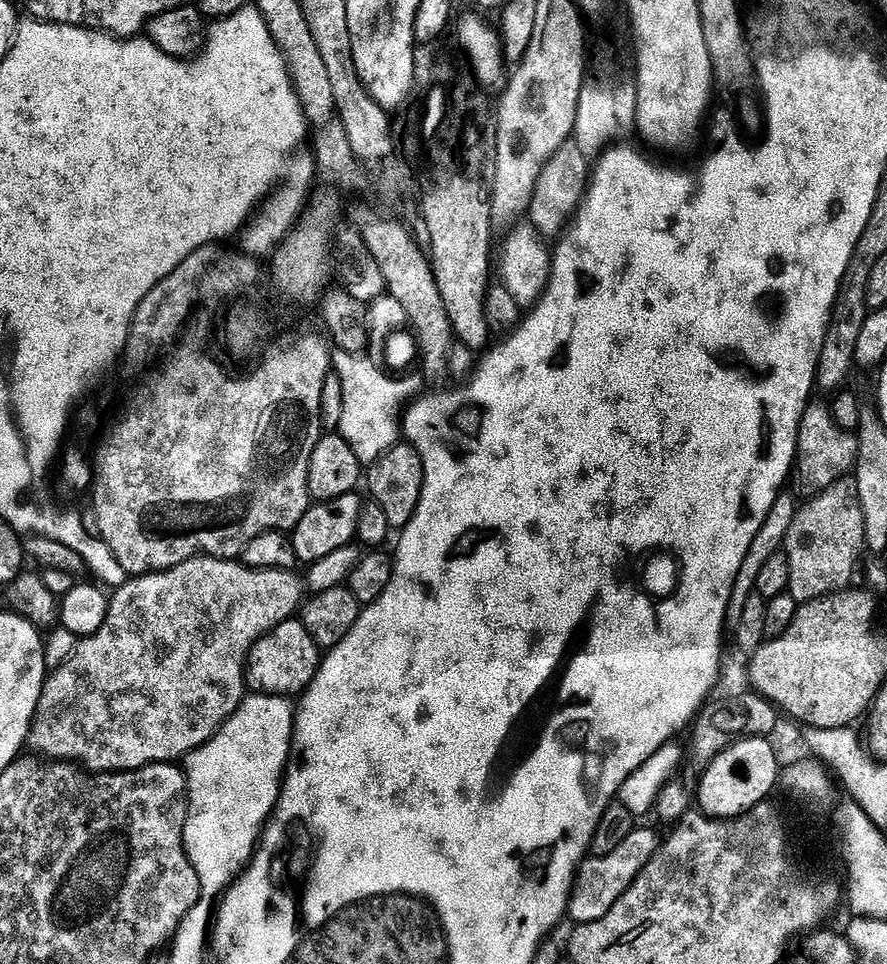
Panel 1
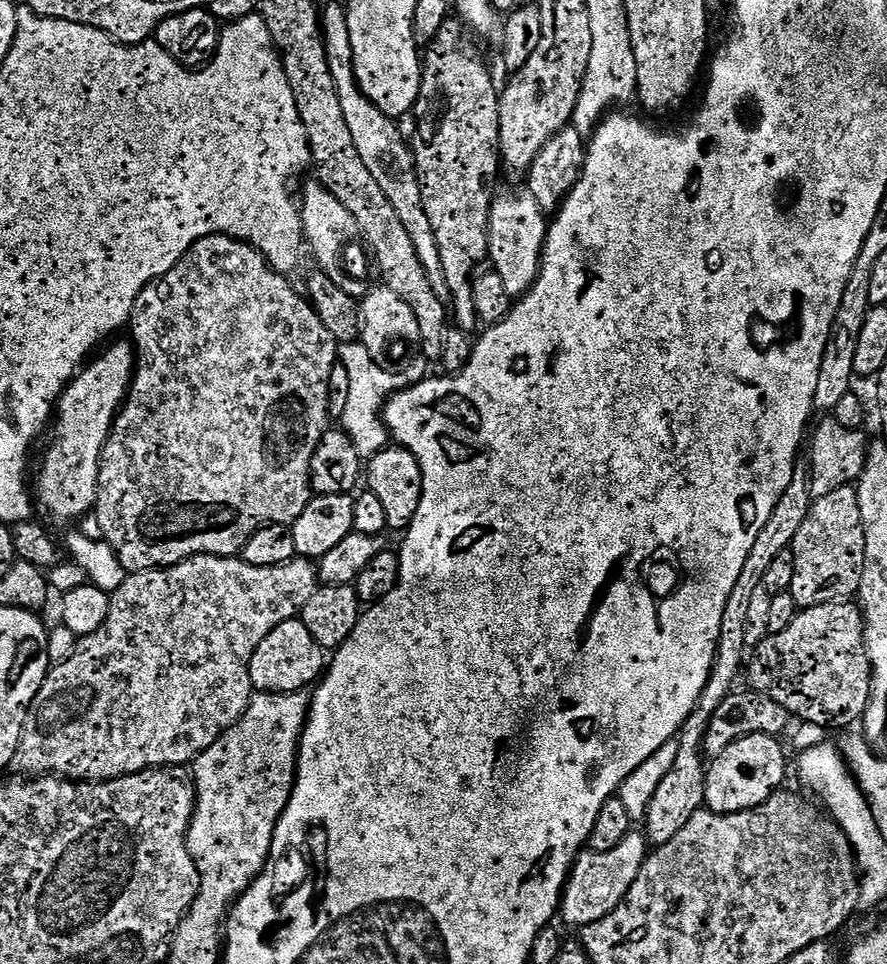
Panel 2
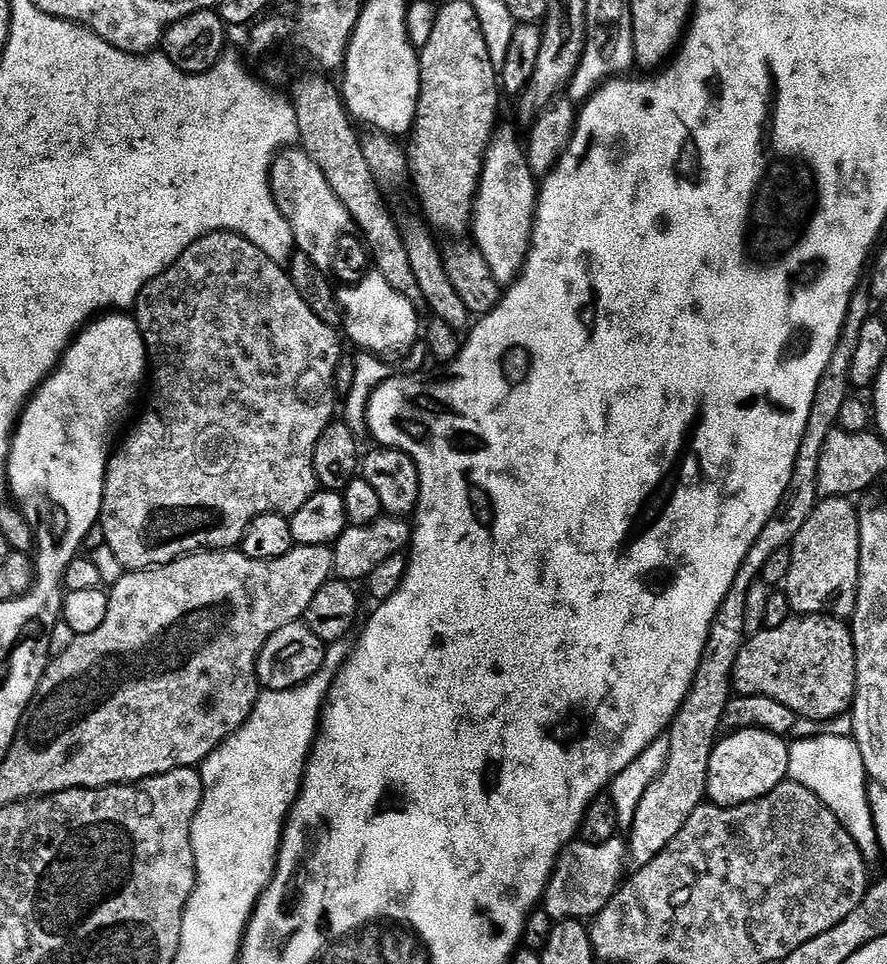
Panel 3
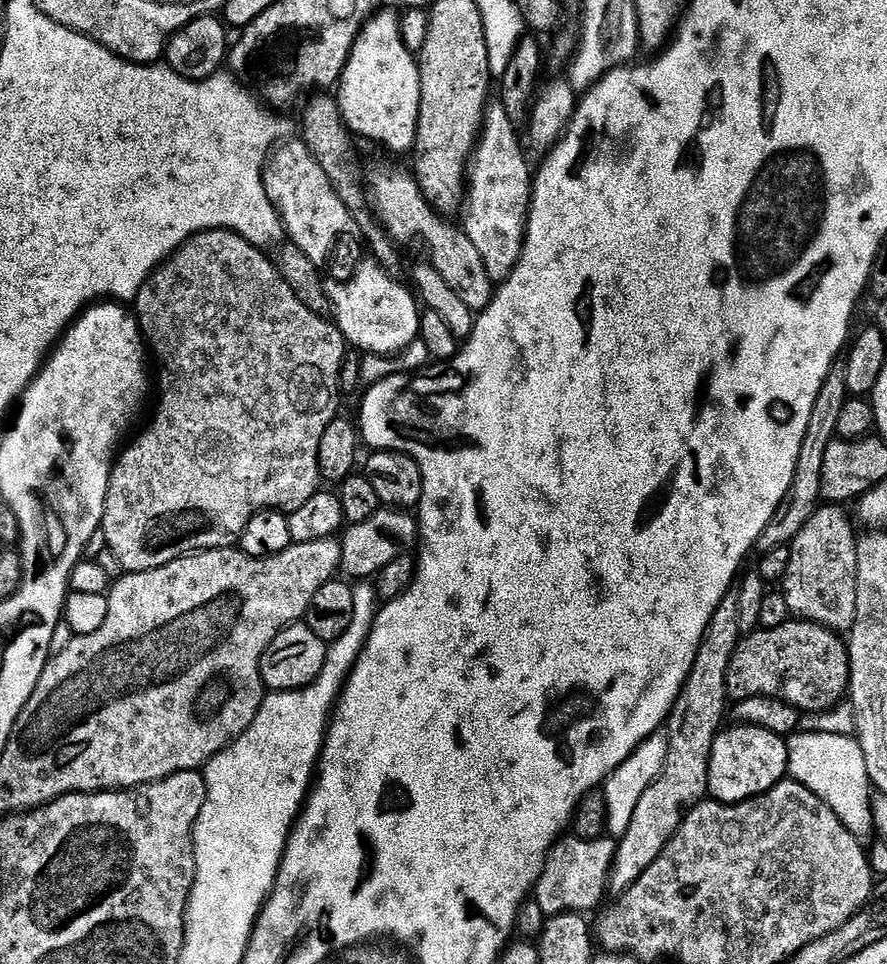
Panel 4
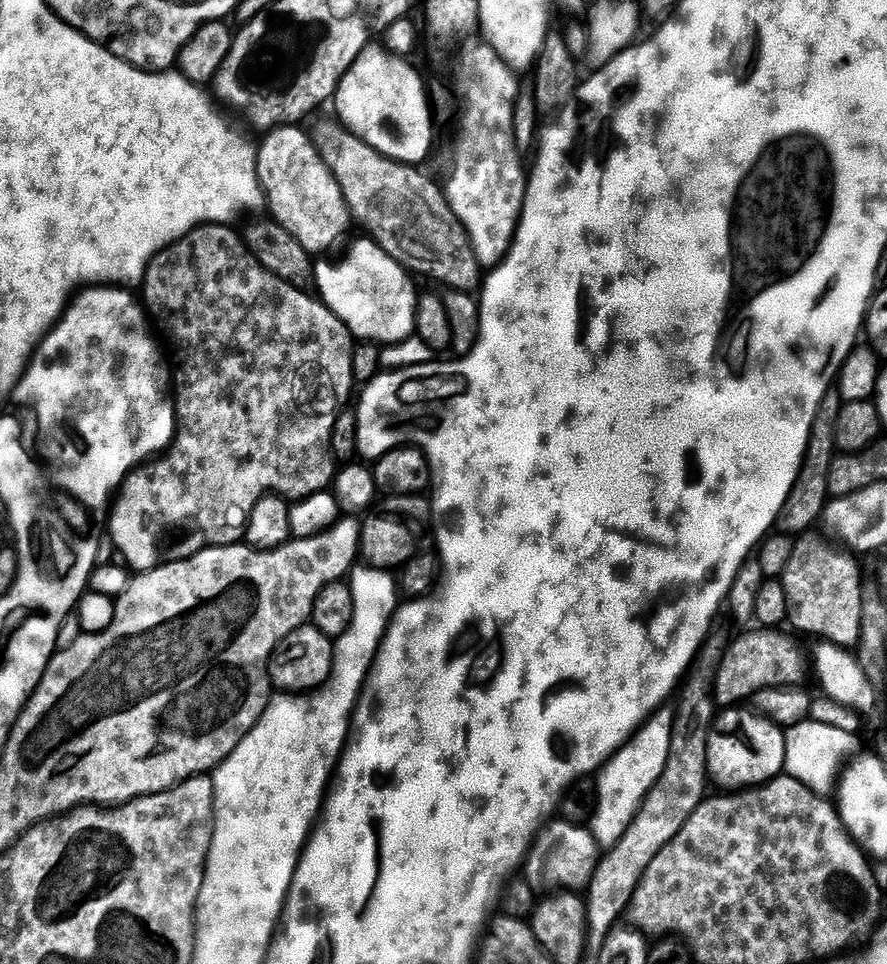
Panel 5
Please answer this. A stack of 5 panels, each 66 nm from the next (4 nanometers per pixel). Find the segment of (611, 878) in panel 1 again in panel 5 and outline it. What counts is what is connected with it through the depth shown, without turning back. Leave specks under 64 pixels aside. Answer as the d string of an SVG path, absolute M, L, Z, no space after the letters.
M563 818L553 819L540 829L539 836L532 842L532 849L522 868L522 876L536 894L557 892L583 893L594 878L594 870L602 855L601 845L597 844L587 827L567 824Z

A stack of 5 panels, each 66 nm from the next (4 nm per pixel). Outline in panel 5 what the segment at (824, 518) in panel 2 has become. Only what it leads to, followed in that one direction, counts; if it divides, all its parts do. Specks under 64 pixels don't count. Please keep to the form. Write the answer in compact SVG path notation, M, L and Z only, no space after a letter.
M812 535L796 540L794 558L790 558L790 566L786 566L782 577L788 608L787 623L792 623L808 636L821 636L818 637L821 641L855 649L860 642L862 606L866 595L866 590L860 586L857 557L843 547L835 548Z

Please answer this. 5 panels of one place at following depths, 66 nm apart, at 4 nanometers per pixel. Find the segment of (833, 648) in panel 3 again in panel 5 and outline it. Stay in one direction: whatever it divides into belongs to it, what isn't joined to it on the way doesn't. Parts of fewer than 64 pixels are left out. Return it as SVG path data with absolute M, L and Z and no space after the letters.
M756 630L733 639L724 651L716 672L714 695L721 709L743 705L767 688L790 688L803 685L804 656L796 644L780 630Z

